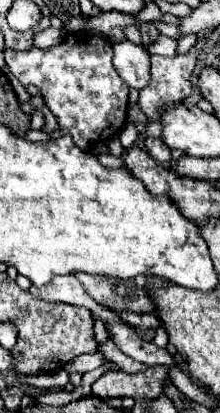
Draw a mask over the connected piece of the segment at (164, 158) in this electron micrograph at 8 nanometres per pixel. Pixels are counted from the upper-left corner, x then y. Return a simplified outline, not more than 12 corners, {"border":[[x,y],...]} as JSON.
{"border":[[147,137],[147,153],[159,163],[171,161],[171,149],[163,141]]}

